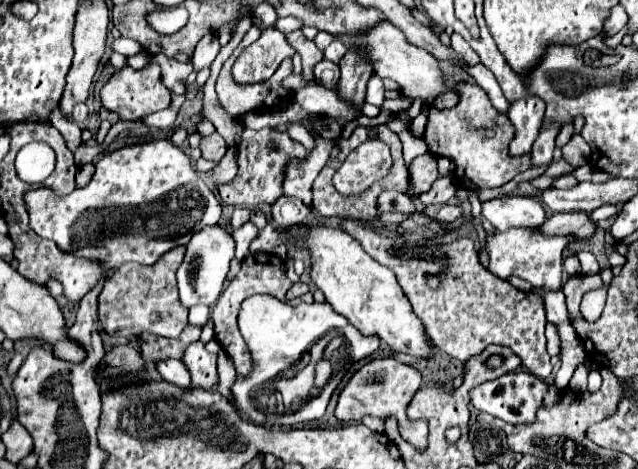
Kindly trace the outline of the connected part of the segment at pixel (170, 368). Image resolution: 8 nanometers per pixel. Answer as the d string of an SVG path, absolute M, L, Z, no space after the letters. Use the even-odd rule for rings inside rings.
M161 360L161 362L157 362L157 370L159 370L161 378L171 382L171 384L177 384L181 388L191 386L189 372L181 360Z

